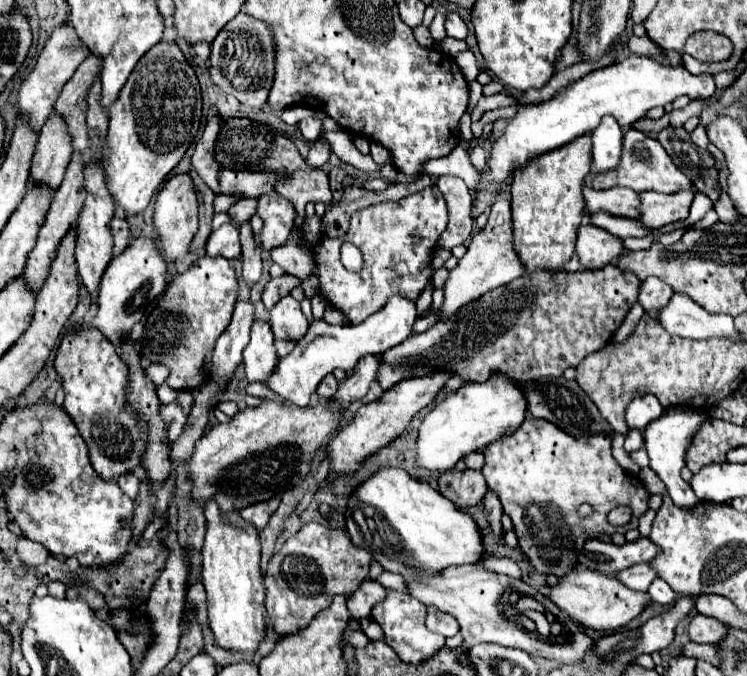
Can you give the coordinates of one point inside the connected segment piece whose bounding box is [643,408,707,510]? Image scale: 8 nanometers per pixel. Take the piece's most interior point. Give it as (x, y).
(666, 440)

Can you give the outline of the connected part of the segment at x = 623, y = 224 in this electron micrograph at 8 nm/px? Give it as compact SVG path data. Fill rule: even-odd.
M595 214L595 218L589 218L589 222L593 226L599 226L611 234L615 234L617 238L627 238L627 236L647 236L649 230L643 230L643 226L639 226L639 222L635 222L633 218L615 218L611 214Z

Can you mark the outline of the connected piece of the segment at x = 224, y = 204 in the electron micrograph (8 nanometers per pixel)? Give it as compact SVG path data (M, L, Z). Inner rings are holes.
M223 194L215 195L213 202L214 212L215 213L227 212L227 210L231 207L231 205L239 199L240 199L239 196L235 198Z

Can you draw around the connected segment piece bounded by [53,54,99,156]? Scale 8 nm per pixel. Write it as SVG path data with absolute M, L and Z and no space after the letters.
M91 54L83 60L83 64L75 70L71 80L63 86L63 92L53 106L53 112L59 114L69 128L73 150L83 156L89 152L87 126L85 126L85 114L87 114L85 96L97 74L99 74L99 58Z

